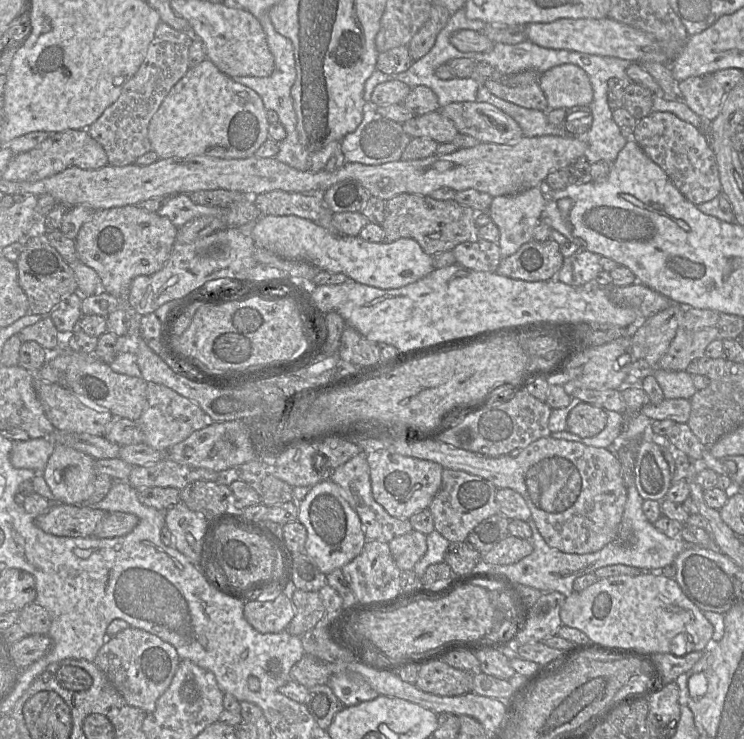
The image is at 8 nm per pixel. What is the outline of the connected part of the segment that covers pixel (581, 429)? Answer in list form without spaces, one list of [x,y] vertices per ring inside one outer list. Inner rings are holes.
[[[580,402],[569,413],[567,431],[581,437],[598,435],[606,426],[607,415],[604,409],[592,404]]]

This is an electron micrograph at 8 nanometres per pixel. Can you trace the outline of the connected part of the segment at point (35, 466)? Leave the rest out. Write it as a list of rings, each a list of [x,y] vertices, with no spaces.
[[[48,438],[13,441],[10,461],[15,468],[31,469],[35,475],[43,474],[54,448],[55,444]]]

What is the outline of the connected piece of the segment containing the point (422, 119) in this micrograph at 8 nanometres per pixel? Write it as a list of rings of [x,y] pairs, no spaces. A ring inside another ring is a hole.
[[[439,111],[430,112],[402,123],[402,128],[411,138],[428,137],[438,144],[452,142],[458,135],[454,123]]]

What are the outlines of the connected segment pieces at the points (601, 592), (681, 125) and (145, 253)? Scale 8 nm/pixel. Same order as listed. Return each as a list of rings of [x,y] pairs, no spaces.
[[[657,573],[601,578],[582,592],[573,591],[566,597],[560,609],[560,619],[562,625],[576,628],[586,634],[589,641],[611,648],[648,654],[652,658],[659,653],[685,656],[690,652],[705,651],[714,632],[713,625],[684,594],[677,581]]]
[[[651,112],[637,120],[632,139],[668,175],[680,193],[695,205],[721,193],[719,170],[707,136],[670,112]]]
[[[129,205],[96,211],[75,239],[79,261],[94,269],[101,279],[100,291],[113,295],[129,314],[129,330],[124,336],[118,336],[116,356],[133,348],[139,340],[142,316],[129,304],[131,283],[136,277],[152,275],[165,266],[177,241],[178,231],[168,218],[138,205]]]

